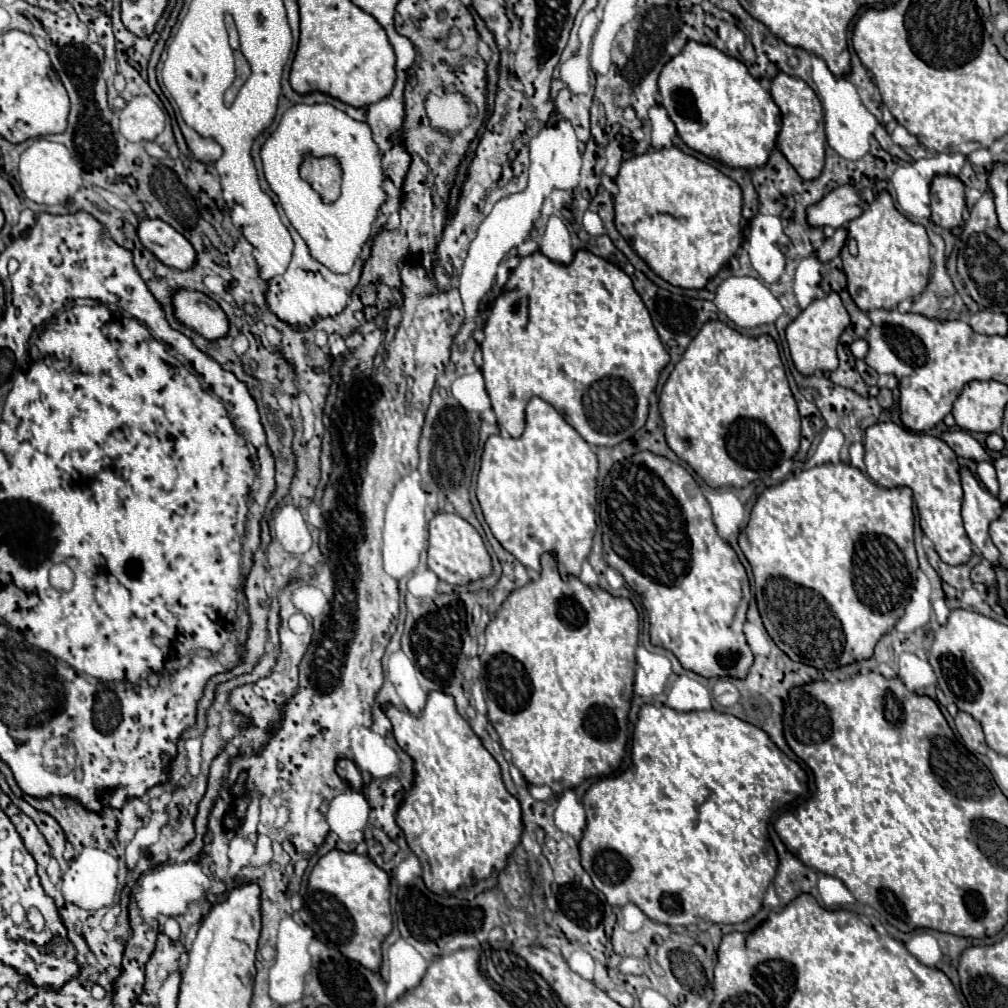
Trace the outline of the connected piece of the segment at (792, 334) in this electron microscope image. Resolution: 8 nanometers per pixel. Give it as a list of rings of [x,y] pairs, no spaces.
[[[828,293],[824,299],[810,303],[788,327],[786,341],[790,347],[792,361],[802,375],[812,375],[814,371],[834,371],[838,367],[836,347],[844,329],[850,325],[848,311],[844,309],[838,293]]]

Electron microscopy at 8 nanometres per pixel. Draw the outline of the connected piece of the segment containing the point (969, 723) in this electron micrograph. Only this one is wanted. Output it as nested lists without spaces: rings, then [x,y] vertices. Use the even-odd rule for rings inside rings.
[[[958,711],[954,723],[956,723],[956,729],[958,729],[968,751],[972,751],[972,753],[986,753],[988,751],[988,745],[984,741],[984,733],[982,733],[982,725],[978,721],[974,721],[968,713]]]

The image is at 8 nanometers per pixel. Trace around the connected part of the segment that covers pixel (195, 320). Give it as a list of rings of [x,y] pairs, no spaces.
[[[200,291],[174,293],[176,317],[206,339],[222,339],[230,329],[230,321],[222,307]]]

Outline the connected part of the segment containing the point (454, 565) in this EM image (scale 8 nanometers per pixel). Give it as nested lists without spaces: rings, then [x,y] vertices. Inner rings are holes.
[[[438,513],[430,521],[430,545],[428,545],[428,567],[446,583],[466,585],[470,581],[484,579],[492,573],[492,559],[480,533],[462,517],[454,513]]]

